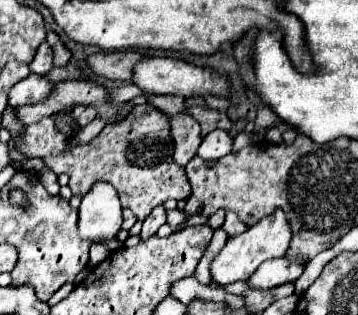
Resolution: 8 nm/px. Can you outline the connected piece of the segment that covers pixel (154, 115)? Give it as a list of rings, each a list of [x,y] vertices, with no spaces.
[[[148,103],[136,105],[122,123],[108,123],[90,143],[78,143],[74,147],[68,145],[66,135],[58,131],[52,117],[40,119],[38,123],[28,125],[28,131],[24,131],[24,147],[16,149],[28,159],[42,159],[56,175],[68,173],[68,187],[74,195],[86,195],[98,181],[110,183],[118,191],[122,207],[128,207],[138,221],[144,221],[146,215],[166,199],[184,201],[192,195],[186,171],[172,159],[168,115]]]

